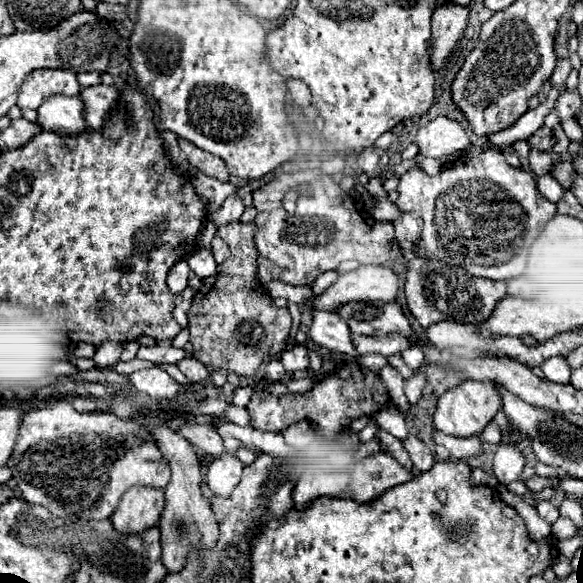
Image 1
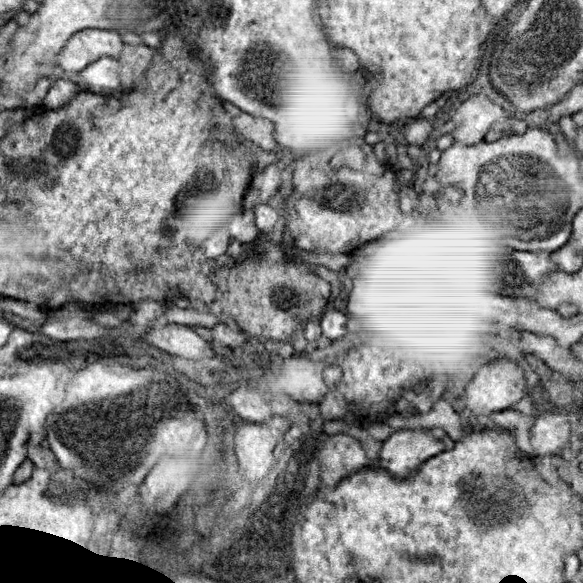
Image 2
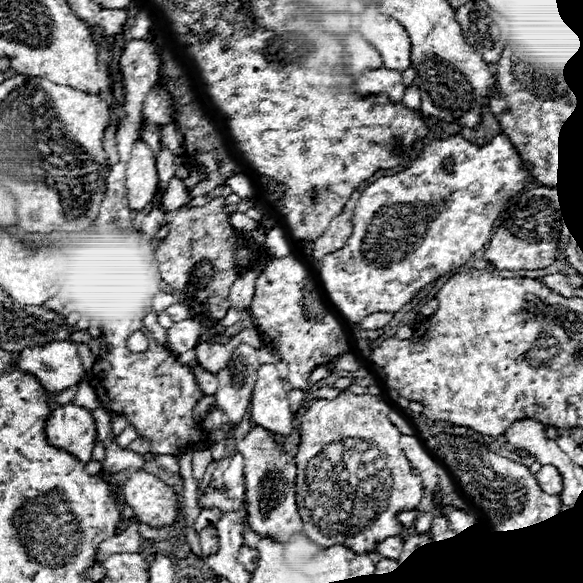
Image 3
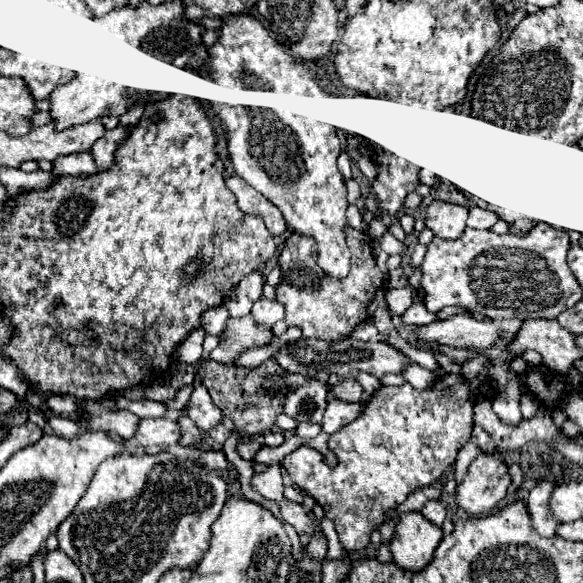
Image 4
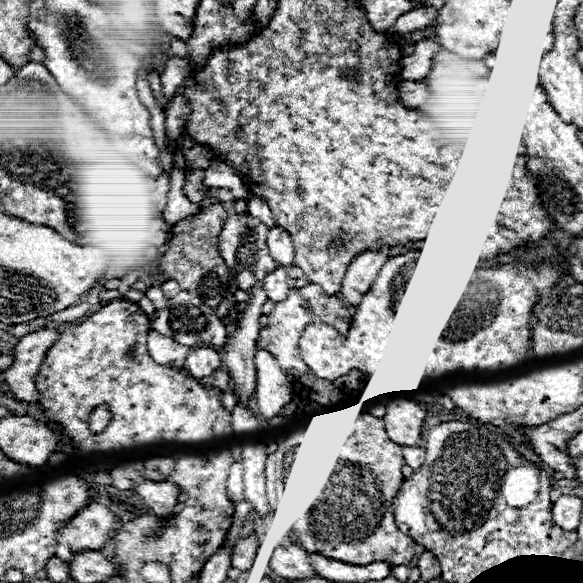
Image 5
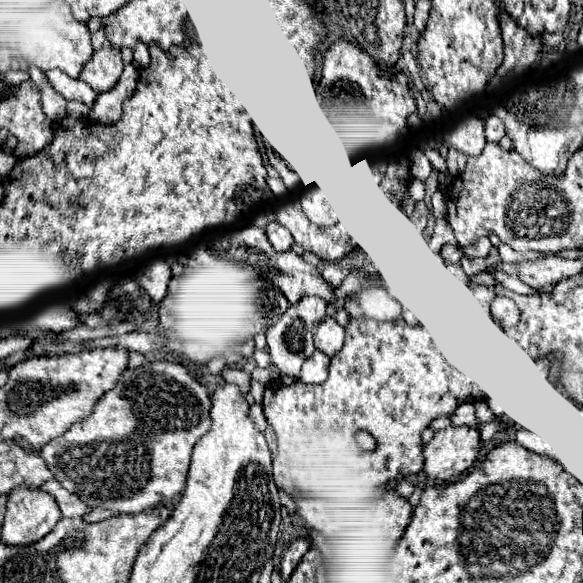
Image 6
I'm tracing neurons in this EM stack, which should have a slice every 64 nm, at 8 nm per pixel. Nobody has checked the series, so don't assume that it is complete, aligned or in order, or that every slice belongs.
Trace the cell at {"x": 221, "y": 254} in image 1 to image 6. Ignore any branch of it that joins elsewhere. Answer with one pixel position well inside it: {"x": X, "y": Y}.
{"x": 280, "y": 238}

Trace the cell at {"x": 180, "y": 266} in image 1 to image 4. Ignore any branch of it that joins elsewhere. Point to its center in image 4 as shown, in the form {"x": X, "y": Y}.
{"x": 193, "y": 351}

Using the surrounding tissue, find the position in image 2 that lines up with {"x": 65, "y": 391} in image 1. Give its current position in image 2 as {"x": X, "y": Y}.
{"x": 102, "y": 352}

